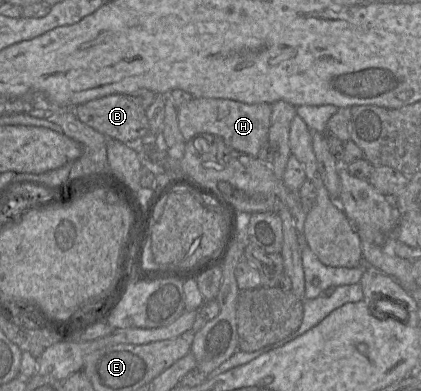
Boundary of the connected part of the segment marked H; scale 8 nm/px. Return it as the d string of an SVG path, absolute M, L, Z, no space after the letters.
M193 98L177 109L178 126L187 141L200 134L218 136L230 148L257 157L261 147L268 142L271 123L271 105L247 104L224 98Z

